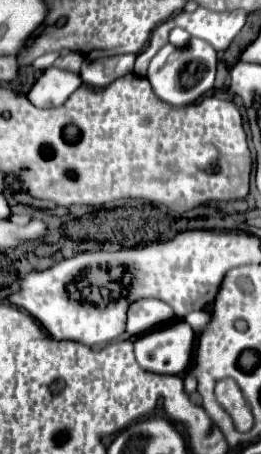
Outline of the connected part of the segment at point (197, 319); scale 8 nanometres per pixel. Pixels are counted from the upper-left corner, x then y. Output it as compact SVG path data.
M193 311L185 317L185 321L191 325L195 335L201 335L207 329L209 321L211 321L211 313L209 311Z

